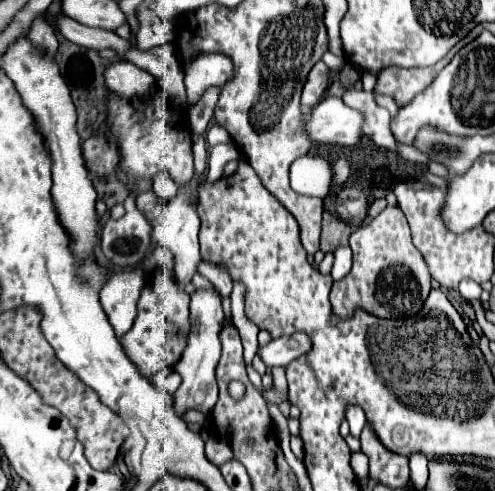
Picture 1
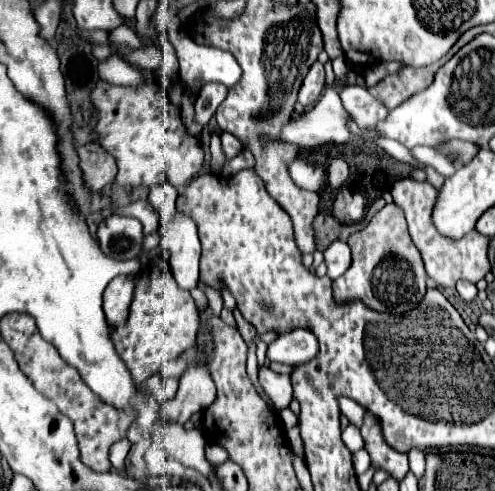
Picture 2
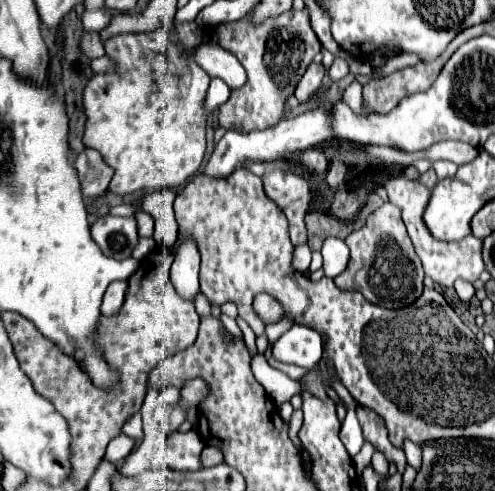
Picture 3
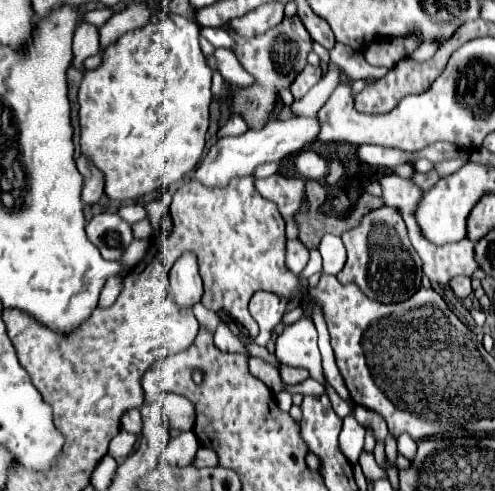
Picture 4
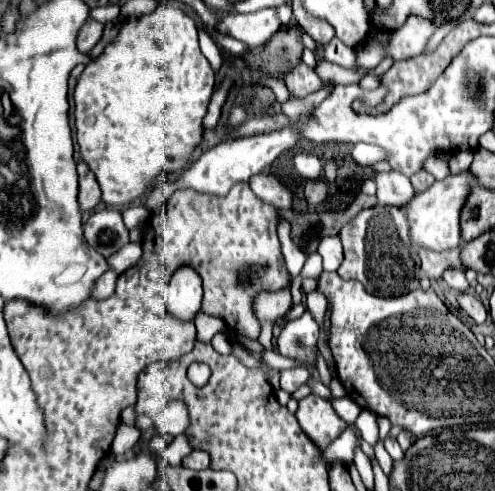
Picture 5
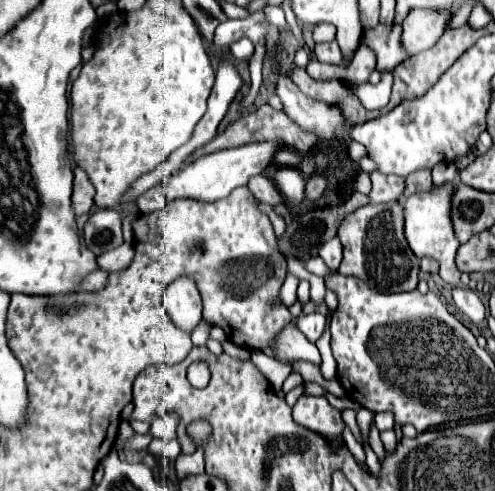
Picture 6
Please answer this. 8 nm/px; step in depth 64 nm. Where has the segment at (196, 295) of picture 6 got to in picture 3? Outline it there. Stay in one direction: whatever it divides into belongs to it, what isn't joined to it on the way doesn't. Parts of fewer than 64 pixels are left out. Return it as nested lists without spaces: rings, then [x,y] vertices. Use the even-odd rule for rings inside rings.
[[[188,238],[178,244],[174,250],[174,262],[172,262],[172,282],[180,296],[194,300],[194,296],[200,292],[198,286],[198,266],[200,266],[200,252],[196,246],[196,240]]]

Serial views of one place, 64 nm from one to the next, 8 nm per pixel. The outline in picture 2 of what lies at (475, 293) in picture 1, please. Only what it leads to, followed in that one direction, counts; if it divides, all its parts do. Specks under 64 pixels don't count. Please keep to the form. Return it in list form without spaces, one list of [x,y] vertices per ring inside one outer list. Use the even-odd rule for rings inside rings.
[[[472,282],[470,284],[456,284],[456,290],[462,296],[462,300],[466,300],[466,302],[472,302],[478,296],[478,288]]]

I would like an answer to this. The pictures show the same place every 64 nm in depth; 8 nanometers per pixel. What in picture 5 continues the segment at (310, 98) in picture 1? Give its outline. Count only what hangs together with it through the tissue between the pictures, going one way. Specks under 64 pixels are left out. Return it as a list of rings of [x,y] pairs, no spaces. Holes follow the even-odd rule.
[[[300,64],[292,74],[288,74],[286,84],[290,93],[296,98],[303,98],[310,92],[322,88],[322,80],[318,78],[316,70],[308,68],[306,64]]]

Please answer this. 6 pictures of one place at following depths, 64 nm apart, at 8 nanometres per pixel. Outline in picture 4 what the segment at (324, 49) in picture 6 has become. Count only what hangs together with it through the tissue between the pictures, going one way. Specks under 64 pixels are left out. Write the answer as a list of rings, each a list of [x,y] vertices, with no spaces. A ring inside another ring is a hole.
[[[336,44],[330,50],[330,62],[338,64],[346,76],[350,76],[352,80],[358,78],[368,78],[368,80],[378,80],[386,74],[386,68],[370,68],[370,64],[364,60],[362,54],[352,52],[348,46],[344,44]]]

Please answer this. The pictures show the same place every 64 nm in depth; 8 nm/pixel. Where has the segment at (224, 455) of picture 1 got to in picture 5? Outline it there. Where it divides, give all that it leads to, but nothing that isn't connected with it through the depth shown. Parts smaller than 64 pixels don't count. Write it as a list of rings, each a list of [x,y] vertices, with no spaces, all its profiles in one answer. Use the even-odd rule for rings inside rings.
[[[194,450],[188,458],[184,458],[182,466],[192,468],[192,470],[204,470],[210,466],[210,454],[204,450]]]

